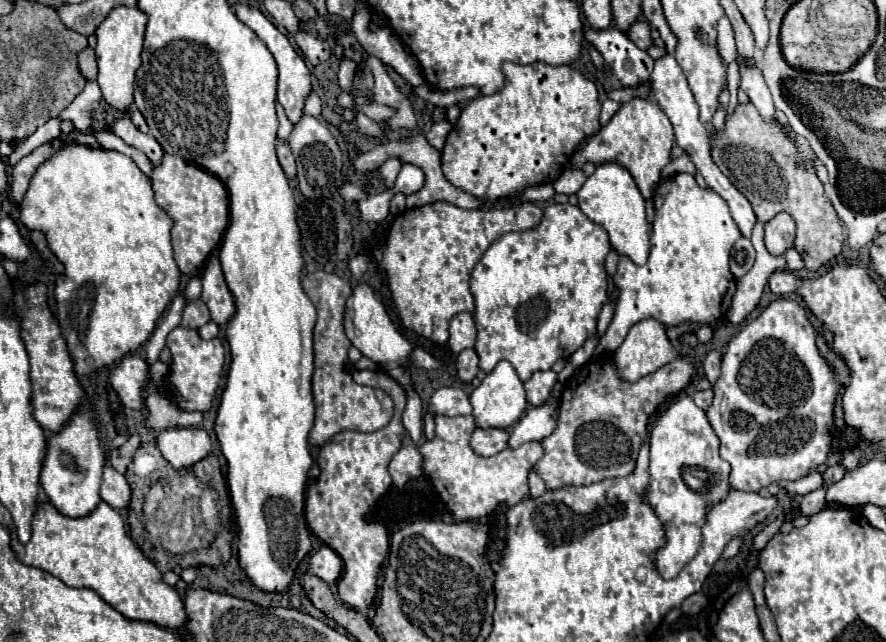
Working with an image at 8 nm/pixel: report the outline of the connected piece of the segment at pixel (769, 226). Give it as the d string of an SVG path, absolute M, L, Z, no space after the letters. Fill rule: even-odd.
M781 212L773 220L765 224L765 246L773 256L785 254L789 248L793 248L795 242L795 220L791 214Z

